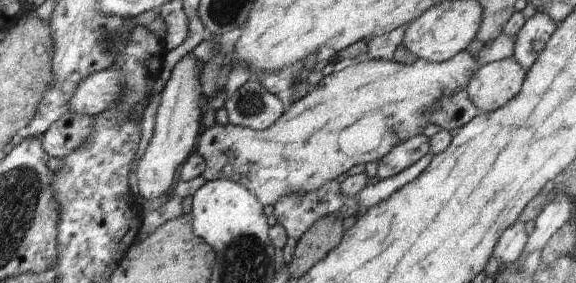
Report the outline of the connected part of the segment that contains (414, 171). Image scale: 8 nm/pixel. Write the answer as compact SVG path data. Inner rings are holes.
M428 153L424 155L414 165L408 167L405 171L394 175L388 179L380 180L377 185L367 185L365 189L362 189L356 197L359 200L359 213L358 215L365 214L368 209L371 209L374 205L377 205L383 200L388 200L388 197L395 193L398 189L404 187L412 180L419 177L432 163L434 155Z

